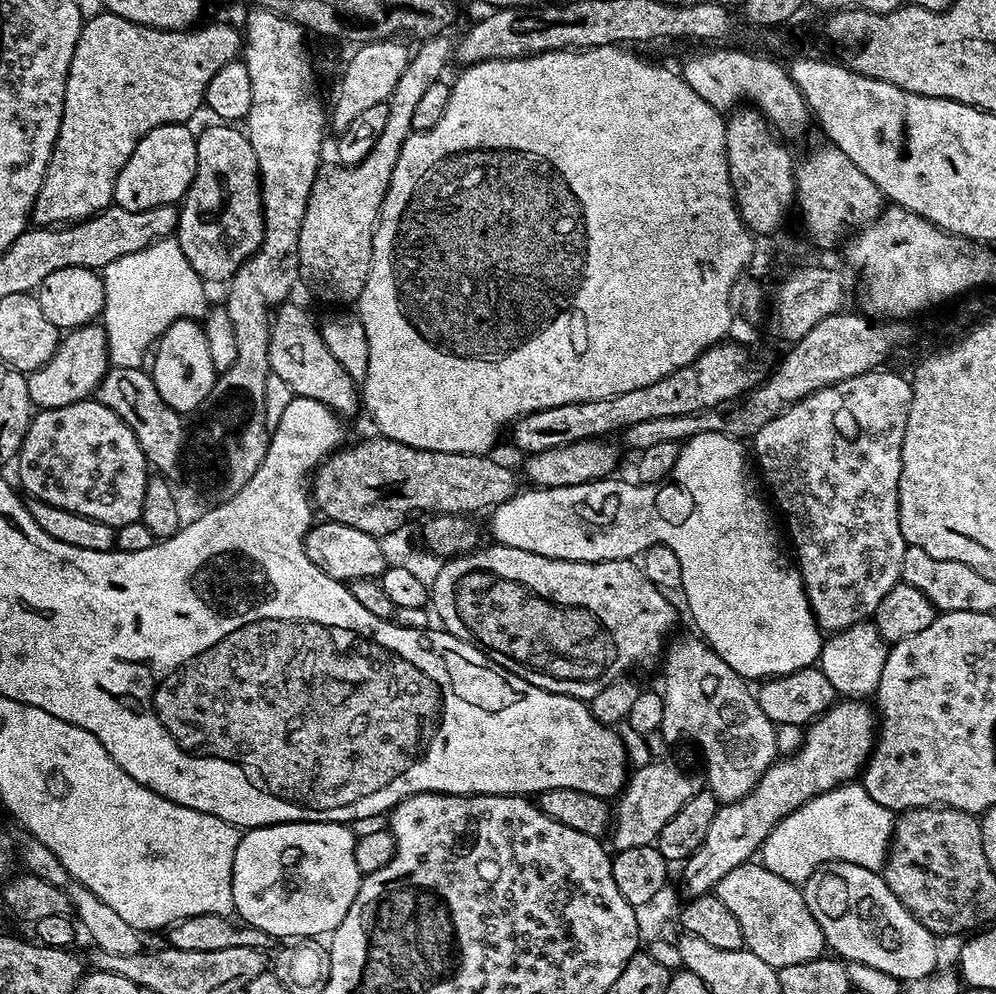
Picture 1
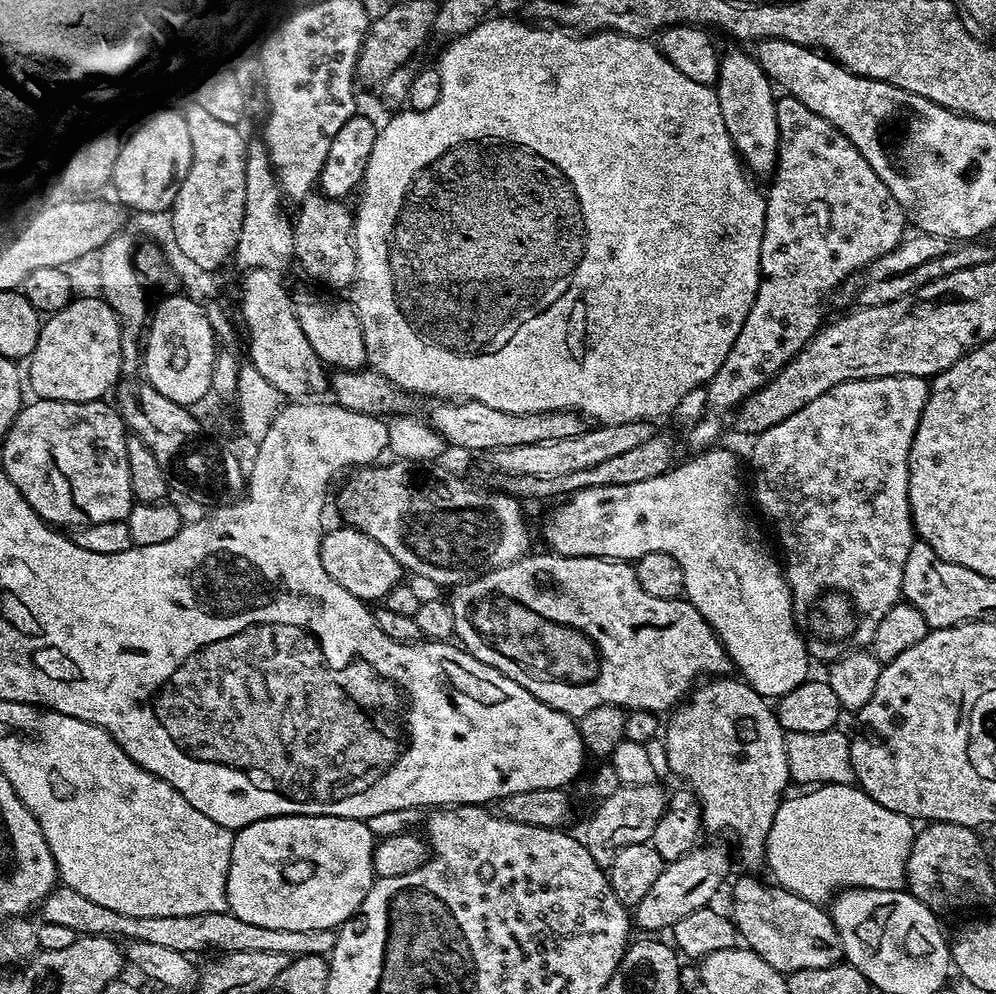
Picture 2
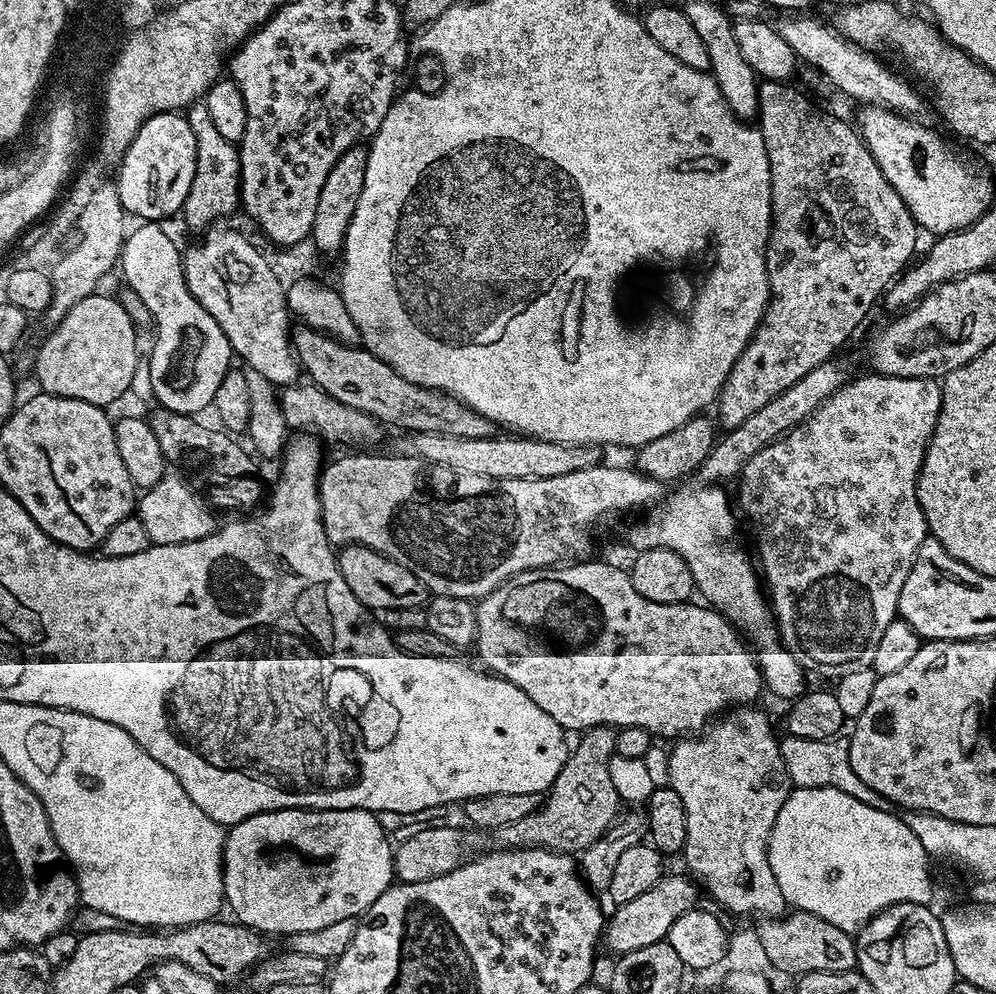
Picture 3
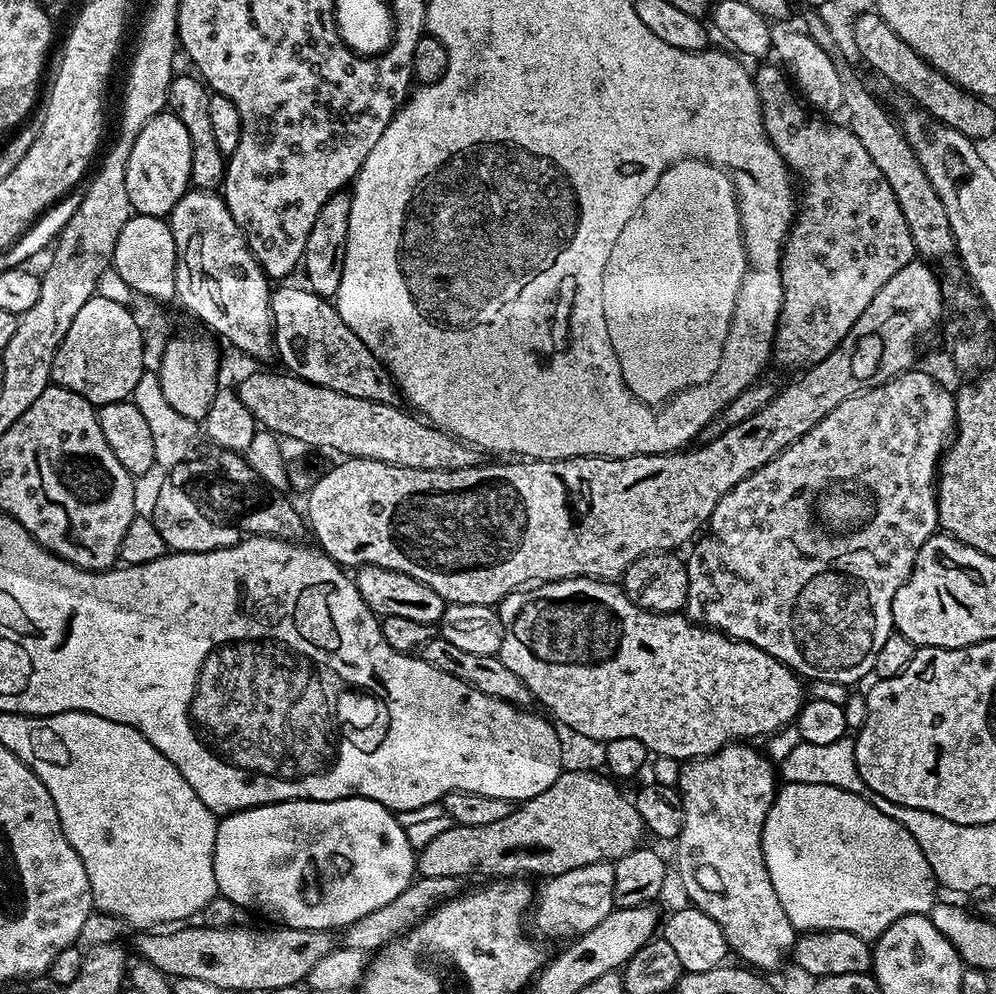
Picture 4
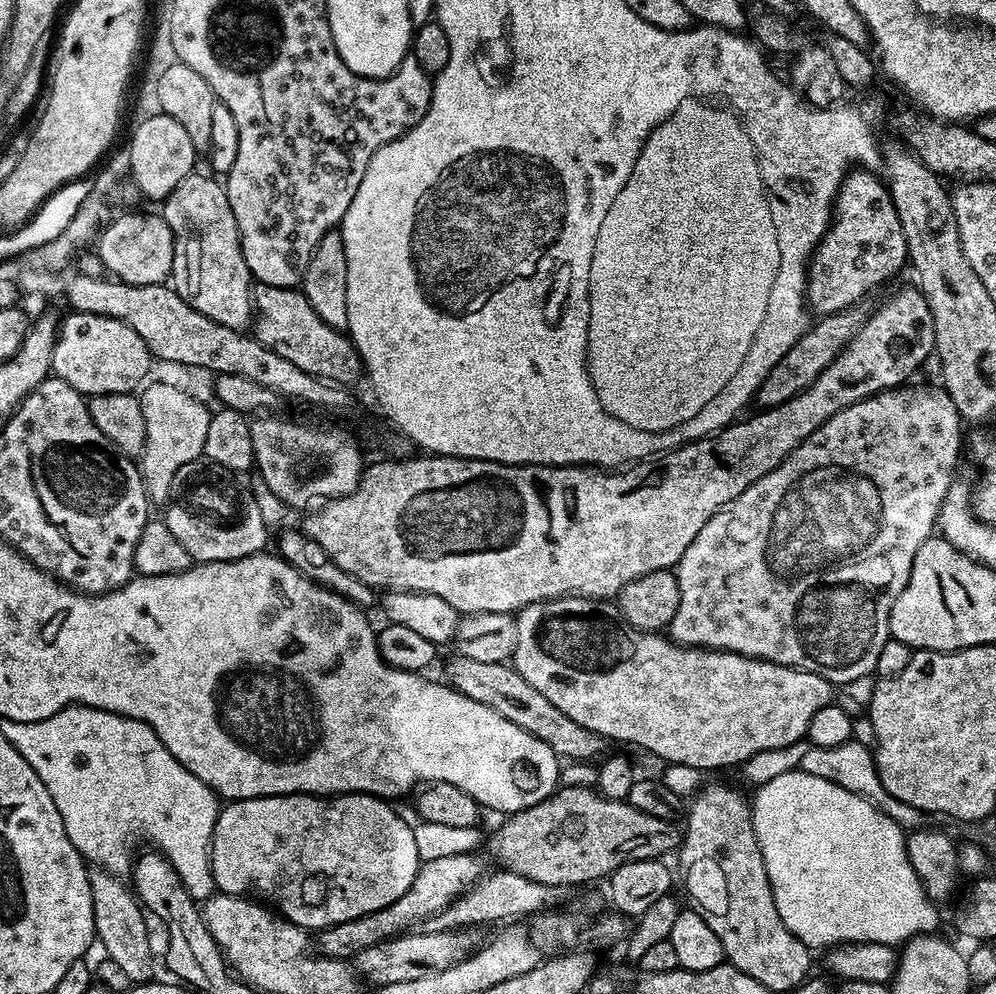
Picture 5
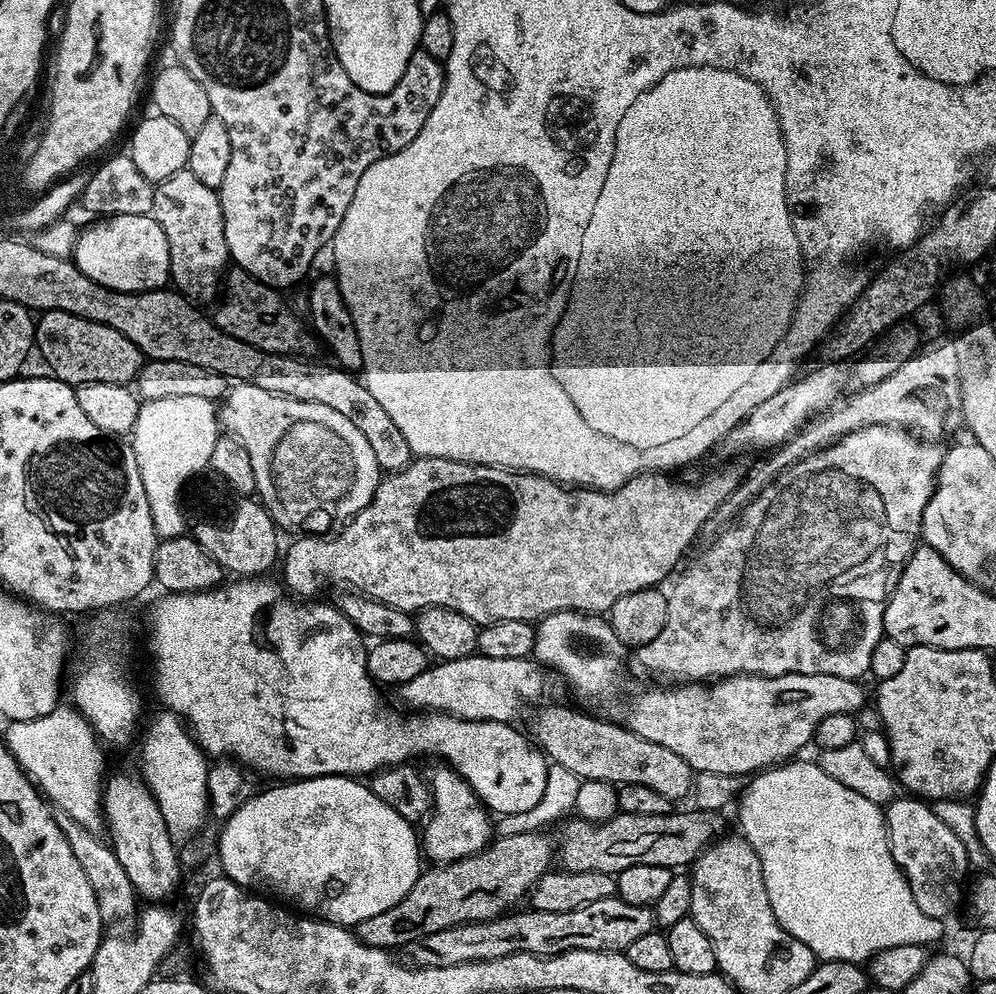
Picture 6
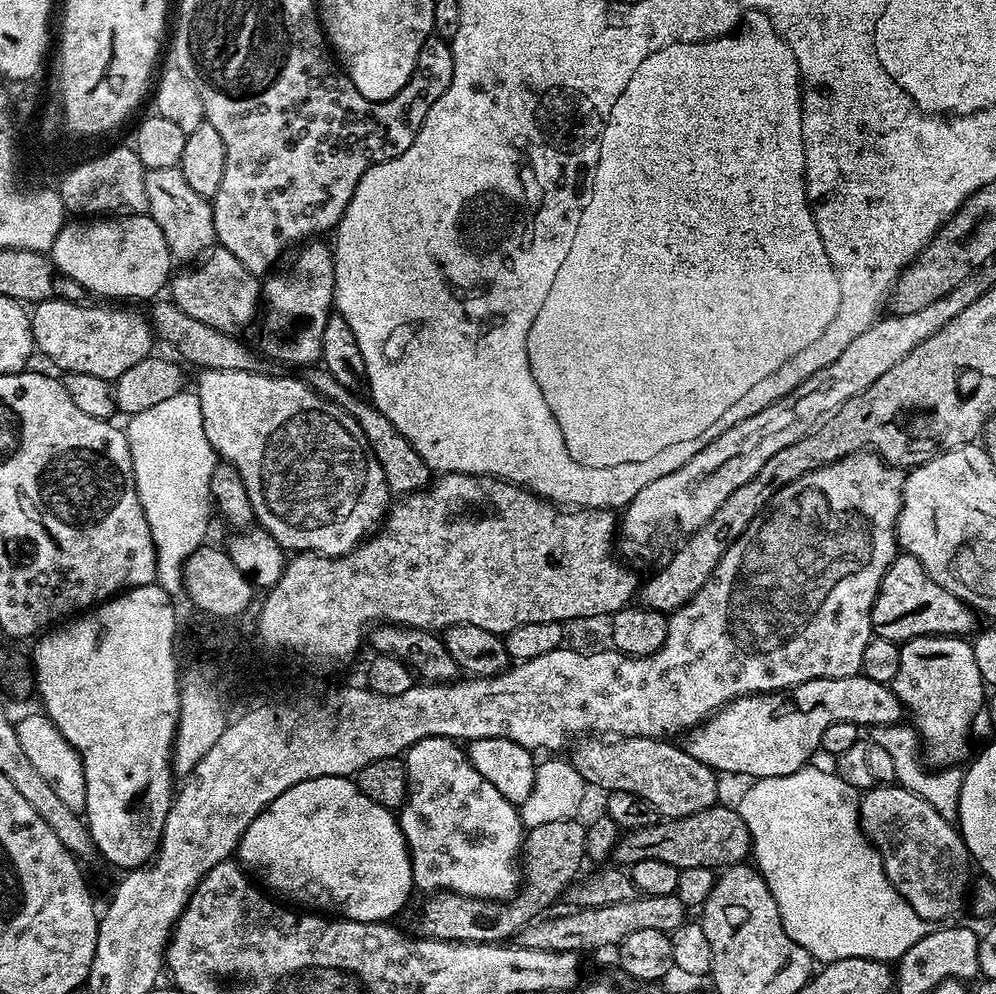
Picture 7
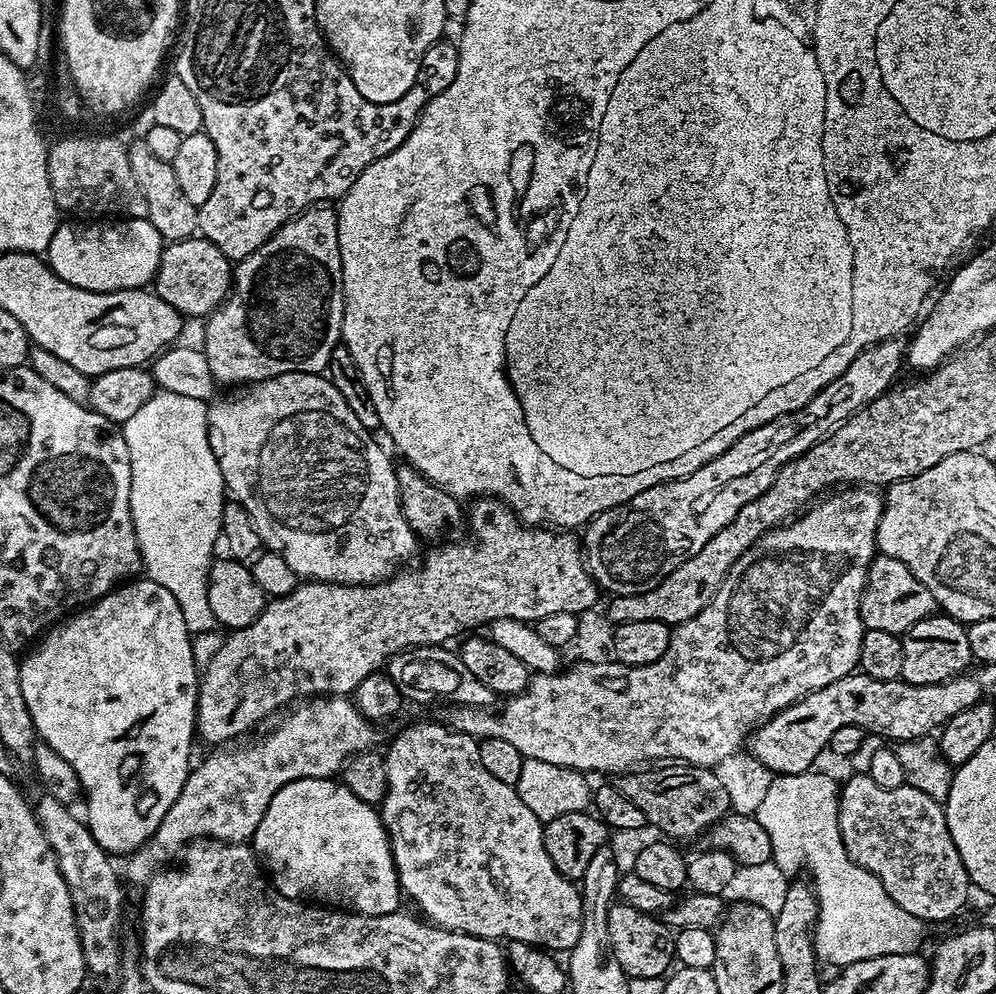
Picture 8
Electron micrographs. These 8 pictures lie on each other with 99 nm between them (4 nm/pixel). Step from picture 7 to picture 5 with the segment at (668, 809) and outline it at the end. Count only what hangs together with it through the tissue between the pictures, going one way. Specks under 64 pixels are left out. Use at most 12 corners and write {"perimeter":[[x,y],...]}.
{"perimeter":[[459,654],[451,687],[542,738],[592,762],[604,737],[566,718],[507,663]]}

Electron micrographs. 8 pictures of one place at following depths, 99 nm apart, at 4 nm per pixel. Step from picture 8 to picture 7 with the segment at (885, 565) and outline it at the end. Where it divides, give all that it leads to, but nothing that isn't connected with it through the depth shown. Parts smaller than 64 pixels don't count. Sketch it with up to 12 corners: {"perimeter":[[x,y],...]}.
{"perimeter":[[900,554],[880,583],[872,631],[897,642],[967,637],[977,613]]}

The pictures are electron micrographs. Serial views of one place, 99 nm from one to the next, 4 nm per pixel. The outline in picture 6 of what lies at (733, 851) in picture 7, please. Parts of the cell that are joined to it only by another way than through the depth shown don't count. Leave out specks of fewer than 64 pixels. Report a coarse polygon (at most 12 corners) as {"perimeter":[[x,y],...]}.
{"perimeter":[[719,811],[620,812],[559,825],[559,867],[687,869]]}

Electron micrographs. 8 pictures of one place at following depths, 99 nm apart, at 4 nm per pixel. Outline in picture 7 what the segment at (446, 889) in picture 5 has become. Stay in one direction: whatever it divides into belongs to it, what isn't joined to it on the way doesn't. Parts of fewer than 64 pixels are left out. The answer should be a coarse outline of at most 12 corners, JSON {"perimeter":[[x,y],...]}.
{"perimeter":[[579,819],[527,829],[504,903],[433,892],[419,935],[509,941],[581,875]]}

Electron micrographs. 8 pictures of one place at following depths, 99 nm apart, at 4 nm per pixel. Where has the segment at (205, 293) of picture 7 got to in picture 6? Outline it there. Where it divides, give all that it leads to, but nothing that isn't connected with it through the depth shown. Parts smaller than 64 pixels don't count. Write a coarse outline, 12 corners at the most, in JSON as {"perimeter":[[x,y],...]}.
{"perimeter":[[232,266],[210,319],[258,350],[315,357],[277,289]]}

